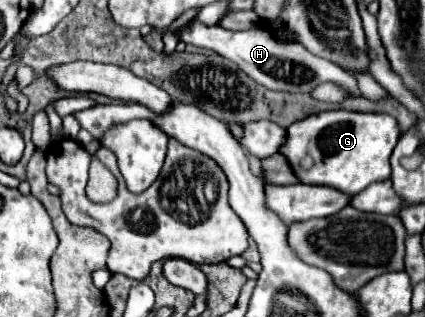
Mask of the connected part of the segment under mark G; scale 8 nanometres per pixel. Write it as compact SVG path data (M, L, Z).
M330 110L290 124L286 128L286 142L282 144L280 154L286 156L300 182L330 186L354 196L366 186L390 178L388 160L398 136L400 130L396 120L386 114Z

